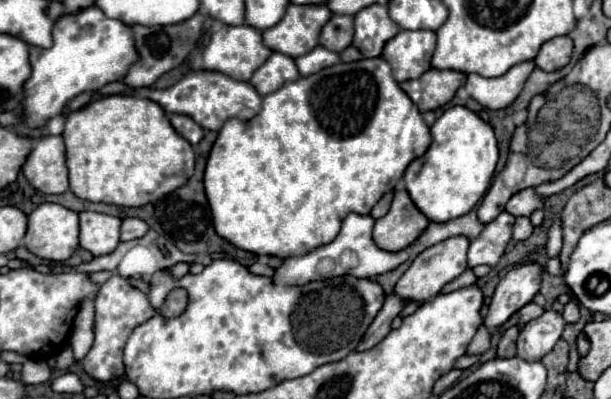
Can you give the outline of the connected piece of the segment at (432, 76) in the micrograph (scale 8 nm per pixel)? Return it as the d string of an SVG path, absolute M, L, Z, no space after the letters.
M428 69L419 79L405 81L400 86L424 113L446 105L454 97L456 89L464 85L464 81L466 75L460 71Z

